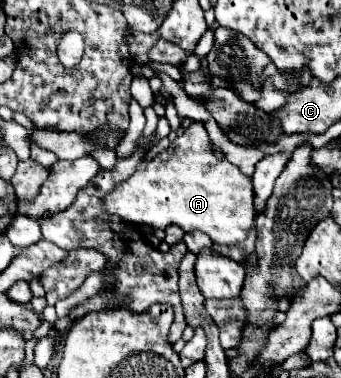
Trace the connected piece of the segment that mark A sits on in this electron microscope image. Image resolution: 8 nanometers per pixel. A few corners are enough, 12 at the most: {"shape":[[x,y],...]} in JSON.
{"shape":[[192,122],[104,202],[134,224],[236,246],[252,178]]}

